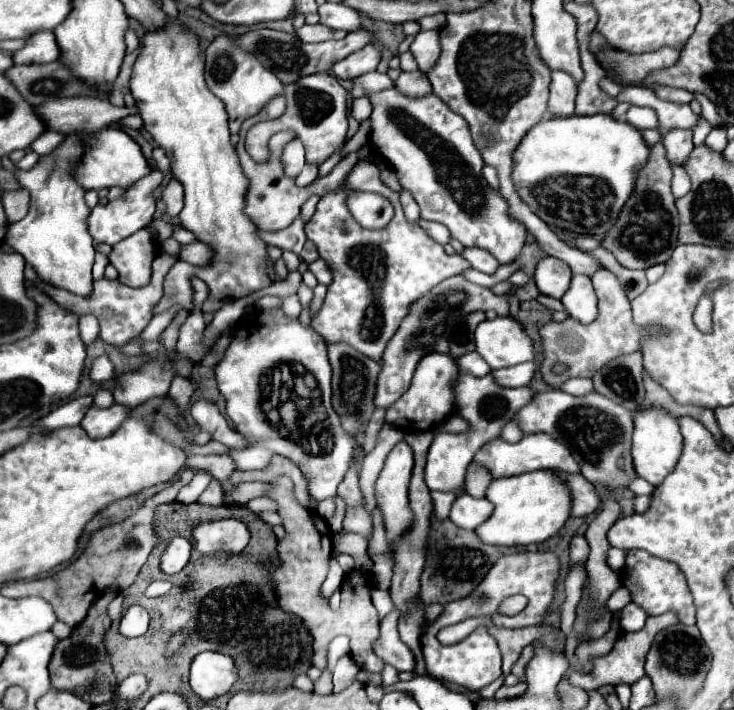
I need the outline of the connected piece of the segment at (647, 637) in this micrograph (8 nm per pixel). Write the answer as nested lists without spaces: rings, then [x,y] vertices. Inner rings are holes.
[[[677,614],[649,616],[643,630],[639,630],[639,632],[625,632],[623,636],[619,636],[619,640],[615,642],[613,650],[611,650],[607,656],[593,658],[593,672],[582,675],[579,681],[574,681],[574,677],[572,677],[572,685],[582,688],[585,691],[589,691],[591,688],[597,690],[597,688],[601,688],[601,686],[605,686],[605,684],[613,684],[613,686],[615,686],[615,684],[629,684],[629,686],[631,686],[633,682],[637,682],[639,678],[645,676],[645,670],[643,670],[643,666],[645,666],[645,656],[647,656],[647,652],[649,652],[649,648],[651,648],[651,642],[653,642],[655,634],[657,634],[659,630],[667,628],[667,626],[677,624],[677,622],[679,622],[679,620],[677,620]]]

